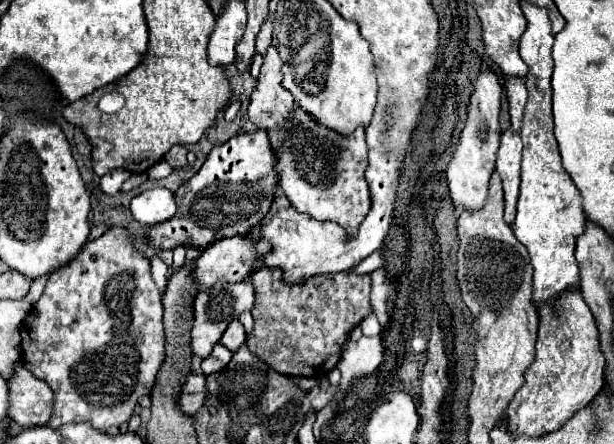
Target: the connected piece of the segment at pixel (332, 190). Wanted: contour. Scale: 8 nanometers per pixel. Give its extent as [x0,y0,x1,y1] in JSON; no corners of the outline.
[247,47,371,239]

